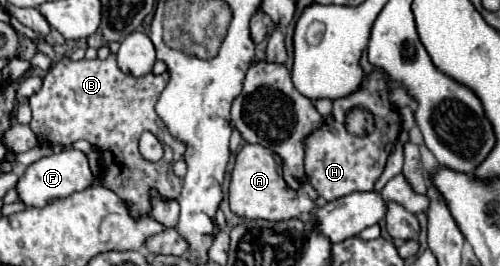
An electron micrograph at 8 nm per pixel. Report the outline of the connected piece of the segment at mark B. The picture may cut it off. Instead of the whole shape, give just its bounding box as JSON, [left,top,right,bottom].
[28,53,182,215]

